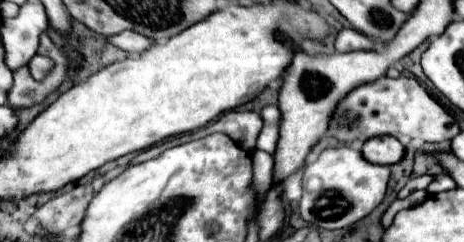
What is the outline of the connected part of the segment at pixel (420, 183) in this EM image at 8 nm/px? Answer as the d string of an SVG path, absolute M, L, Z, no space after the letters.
M423 175L423 177L413 177L413 179L409 179L407 181L407 185L399 191L399 197L401 199L405 199L411 191L415 191L415 189L427 189L427 185L433 181L433 177L431 175Z

